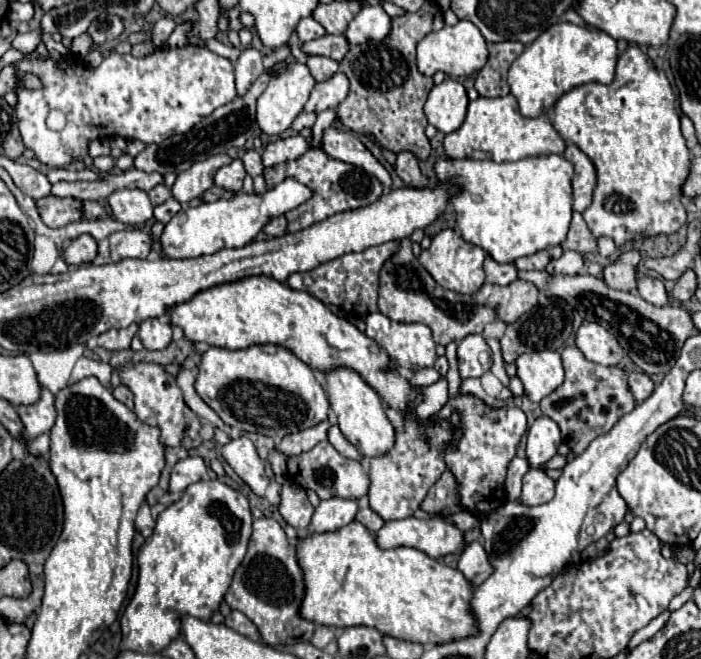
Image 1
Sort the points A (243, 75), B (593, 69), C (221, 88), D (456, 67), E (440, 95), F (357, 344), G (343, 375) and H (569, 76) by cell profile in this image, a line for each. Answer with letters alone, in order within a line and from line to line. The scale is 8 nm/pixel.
A
B H
C
D
E
F
G

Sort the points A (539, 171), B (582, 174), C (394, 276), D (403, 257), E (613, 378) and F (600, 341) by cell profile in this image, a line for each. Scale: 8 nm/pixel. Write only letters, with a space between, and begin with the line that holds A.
A
B
C D
E
F

